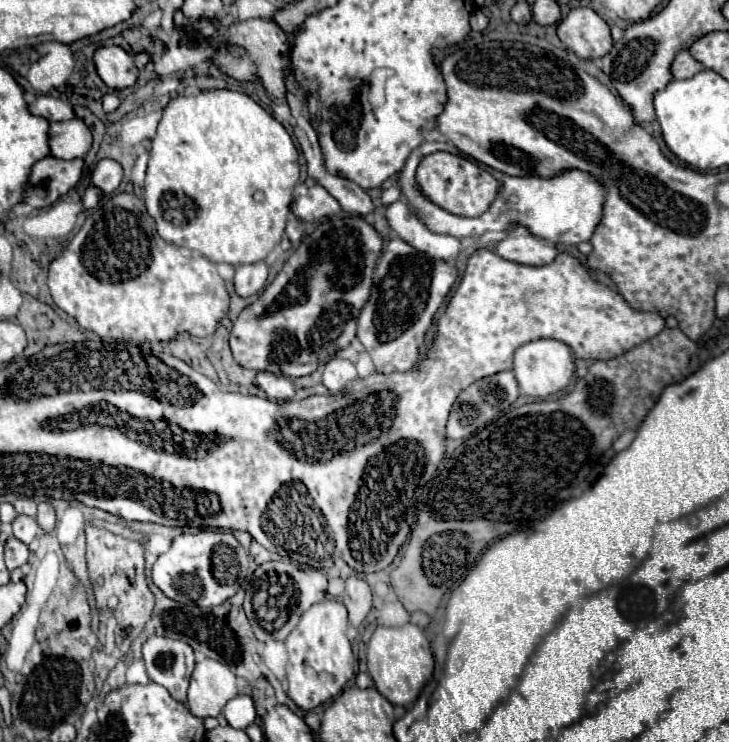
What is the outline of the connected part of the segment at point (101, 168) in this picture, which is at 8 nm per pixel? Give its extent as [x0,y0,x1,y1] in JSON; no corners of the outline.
[92,159,122,193]

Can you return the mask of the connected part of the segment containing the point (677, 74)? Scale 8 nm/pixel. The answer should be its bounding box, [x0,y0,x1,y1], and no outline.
[672,49,704,79]

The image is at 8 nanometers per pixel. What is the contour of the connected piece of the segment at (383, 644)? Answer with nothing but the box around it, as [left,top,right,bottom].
[368,625,434,705]

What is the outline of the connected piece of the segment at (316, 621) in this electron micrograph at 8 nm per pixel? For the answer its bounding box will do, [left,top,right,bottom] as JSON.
[286,599,354,711]

